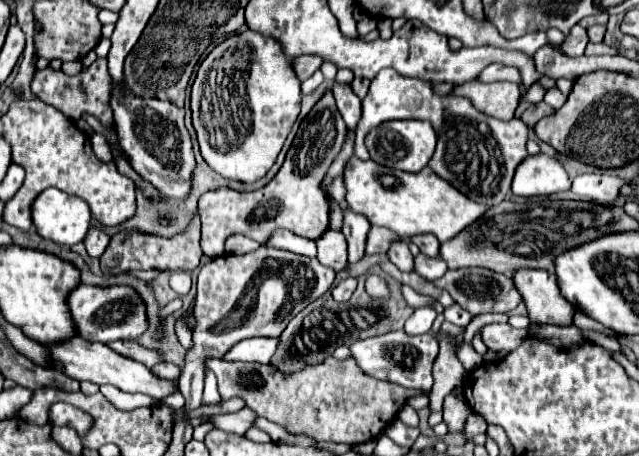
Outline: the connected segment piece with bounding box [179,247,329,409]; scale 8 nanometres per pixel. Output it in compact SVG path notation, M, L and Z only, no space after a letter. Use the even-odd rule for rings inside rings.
M259 247L247 255L223 254L203 265L197 281L193 347L187 349L185 367L179 375L179 389L187 399L185 409L197 409L201 405L207 359L223 357L235 343L249 337L279 337L299 311L329 289L329 281L291 279L291 269L293 277L307 277L307 257L273 247ZM237 307L247 309L243 325L219 331L221 321Z

